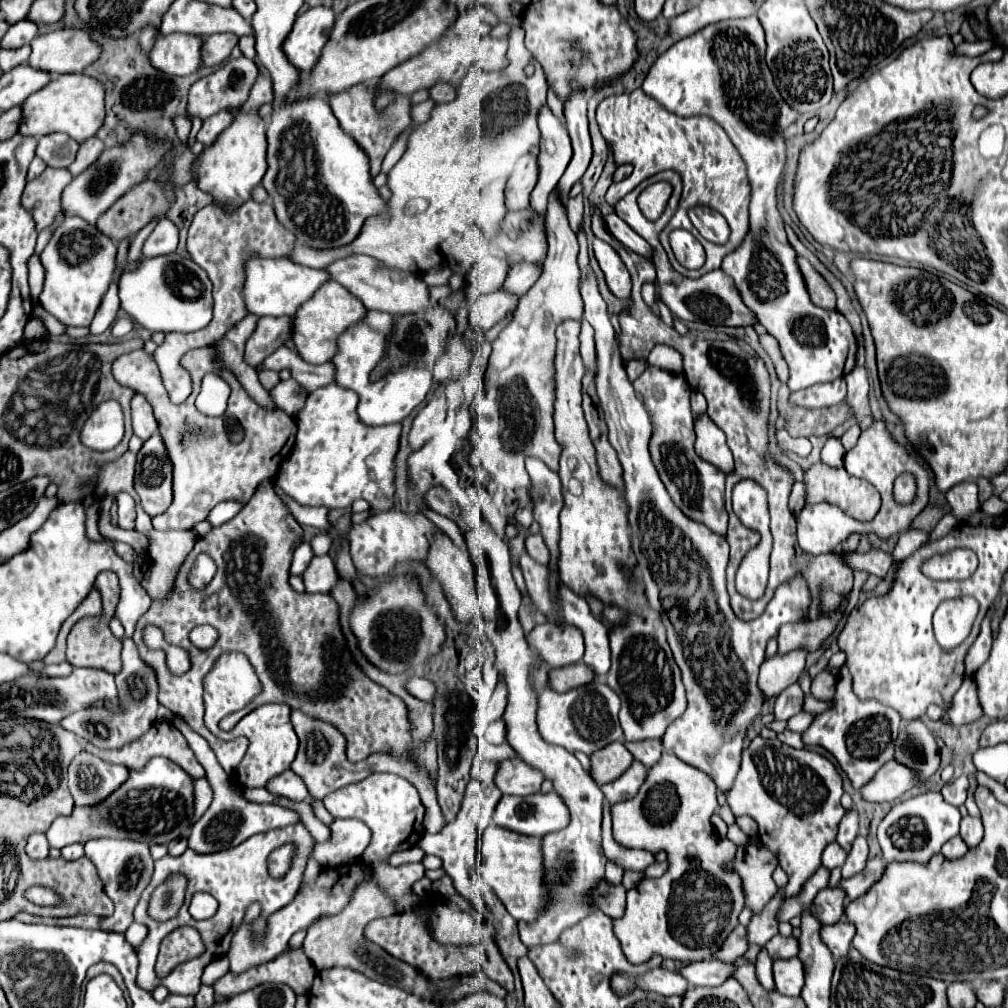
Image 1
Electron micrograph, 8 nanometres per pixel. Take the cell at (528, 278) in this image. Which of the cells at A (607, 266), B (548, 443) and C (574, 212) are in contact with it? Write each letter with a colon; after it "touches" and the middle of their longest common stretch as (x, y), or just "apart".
A: apart
B: touches (533, 284)
C: apart

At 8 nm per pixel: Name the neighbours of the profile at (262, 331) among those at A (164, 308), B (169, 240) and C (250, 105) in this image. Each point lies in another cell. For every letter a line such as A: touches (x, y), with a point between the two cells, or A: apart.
A: apart
B: apart
C: apart

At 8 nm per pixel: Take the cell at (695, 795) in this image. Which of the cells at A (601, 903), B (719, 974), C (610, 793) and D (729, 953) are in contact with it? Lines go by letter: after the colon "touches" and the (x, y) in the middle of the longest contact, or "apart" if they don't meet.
A: touches (623, 907)
B: touches (696, 960)
C: touches (635, 792)
D: touches (723, 940)

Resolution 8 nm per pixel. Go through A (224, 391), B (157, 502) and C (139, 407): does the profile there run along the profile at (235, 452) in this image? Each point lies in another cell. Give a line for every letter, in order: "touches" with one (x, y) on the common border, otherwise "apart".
A: touches (199, 392)
B: touches (171, 473)
C: touches (151, 409)

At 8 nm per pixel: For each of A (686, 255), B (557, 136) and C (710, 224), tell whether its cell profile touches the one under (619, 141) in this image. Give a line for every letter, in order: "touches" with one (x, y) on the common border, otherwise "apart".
A: touches (702, 265)
B: apart
C: touches (722, 216)

